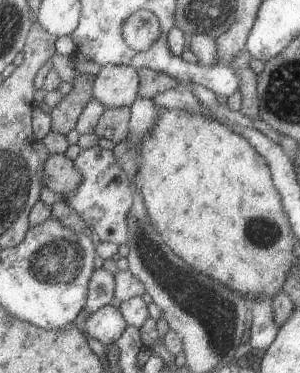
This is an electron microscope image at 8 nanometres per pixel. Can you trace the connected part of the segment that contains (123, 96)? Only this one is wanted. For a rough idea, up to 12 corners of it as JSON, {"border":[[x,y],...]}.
{"border":[[106,65],[93,98],[105,108],[130,107],[138,97],[135,68]]}

